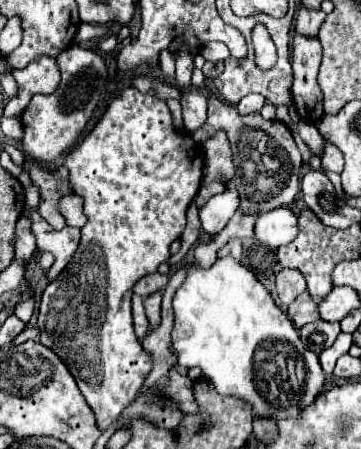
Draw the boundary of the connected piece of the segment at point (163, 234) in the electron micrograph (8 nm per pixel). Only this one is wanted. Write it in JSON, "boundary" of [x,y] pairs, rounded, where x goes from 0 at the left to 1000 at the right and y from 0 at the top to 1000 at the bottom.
{"boundary":[[[357,192],[319,205],[258,290],[175,347],[175,370],[191,379],[197,428],[230,441],[241,499],[224,508],[224,539],[202,579],[119,650],[102,731],[114,739],[114,766],[141,775],[175,811],[186,811],[224,878],[258,909],[274,953],[296,958],[346,904],[374,891],[380,869],[418,824],[418,793],[396,784],[391,762],[368,744],[368,637],[402,610],[429,606],[435,592],[474,570],[468,548],[501,526],[512,508],[512,472],[557,419],[568,343],[557,343],[551,356],[551,321],[529,298],[496,294],[479,281],[457,223],[435,218],[424,200],[396,209]]]}

